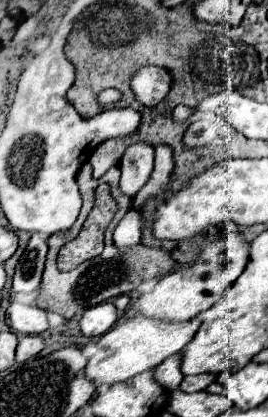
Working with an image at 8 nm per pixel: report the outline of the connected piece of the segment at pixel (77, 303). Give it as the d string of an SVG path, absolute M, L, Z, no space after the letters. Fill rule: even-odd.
M88 163L82 165L82 169L78 171L77 183L80 193L82 195L82 208L80 214L74 223L74 225L67 231L63 232L68 241L76 238L80 232L84 221L88 214L92 210L95 201L95 190L97 186L102 183L108 183L110 185L110 193L114 195L116 203L118 203L118 211L112 219L112 223L108 225L106 229L106 241L104 241L104 251L102 255L90 259L90 261L84 261L82 265L78 265L76 269L68 271L68 273L62 273L57 268L57 256L62 243L60 243L60 237L62 232L52 235L48 240L48 253L46 256L46 262L44 267L44 275L42 275L42 287L38 289L38 299L36 299L36 305L42 307L44 311L54 311L54 313L60 313L62 317L66 319L72 319L76 313L88 309L88 307L94 307L110 297L116 297L116 295L124 295L124 293L130 293L132 289L136 289L144 277L144 265L146 265L146 279L152 279L156 277L158 273L160 275L166 275L174 269L176 261L168 255L168 251L164 249L152 249L152 247L142 247L138 245L136 251L130 249L130 253L124 253L122 249L118 249L114 243L112 243L112 231L116 227L116 223L126 215L126 211L132 207L132 199L122 195L118 191L118 179L120 179L120 169L118 167L112 167L110 171L106 171L100 179L94 179L92 177L92 167Z

